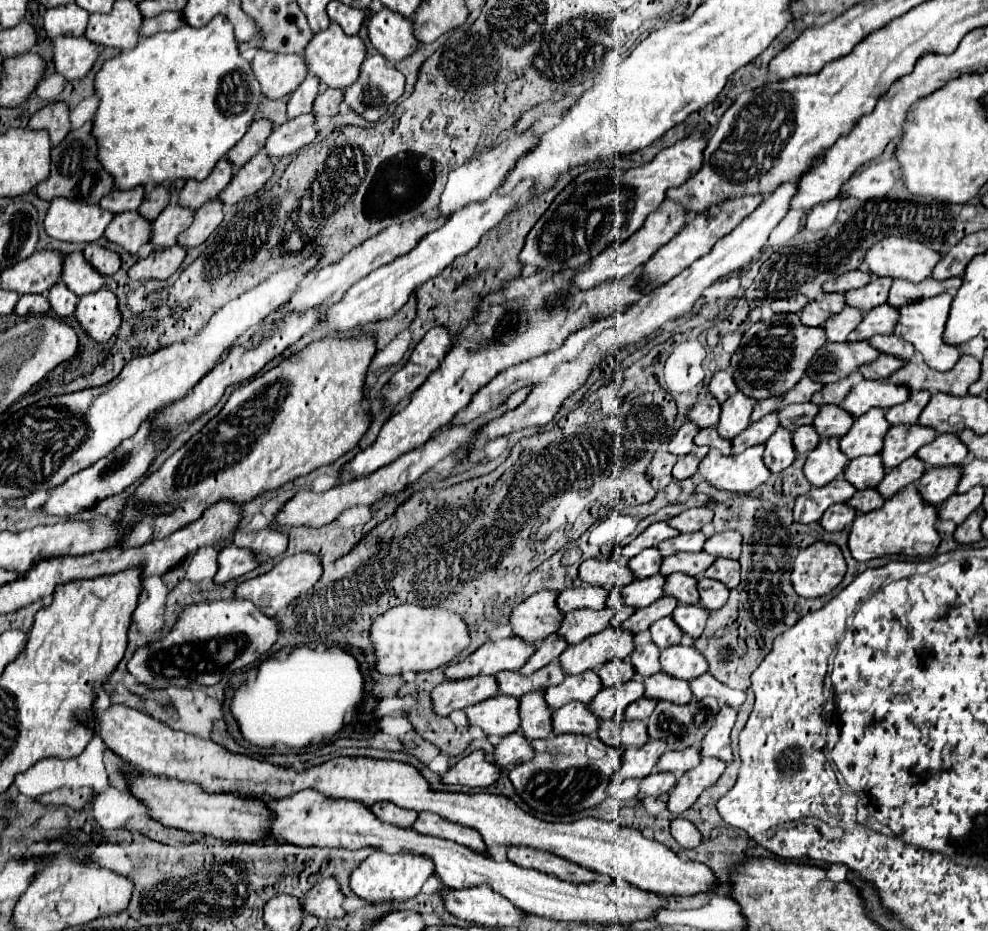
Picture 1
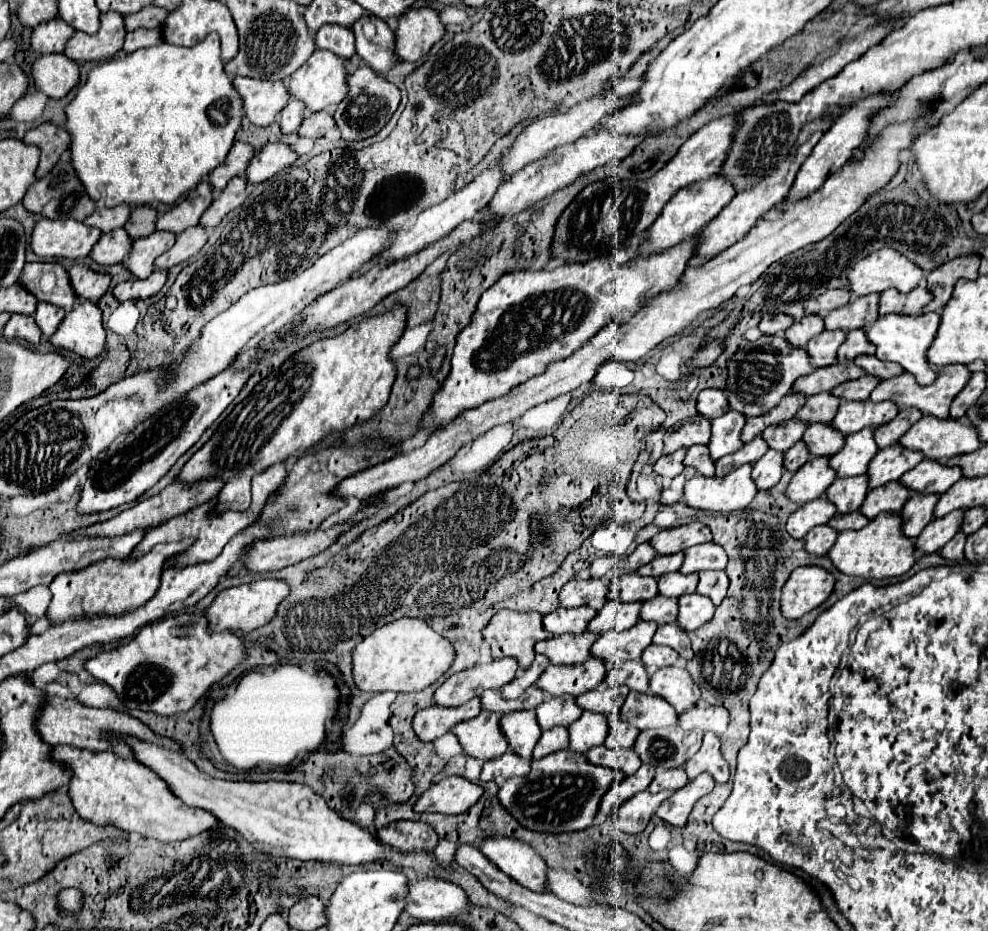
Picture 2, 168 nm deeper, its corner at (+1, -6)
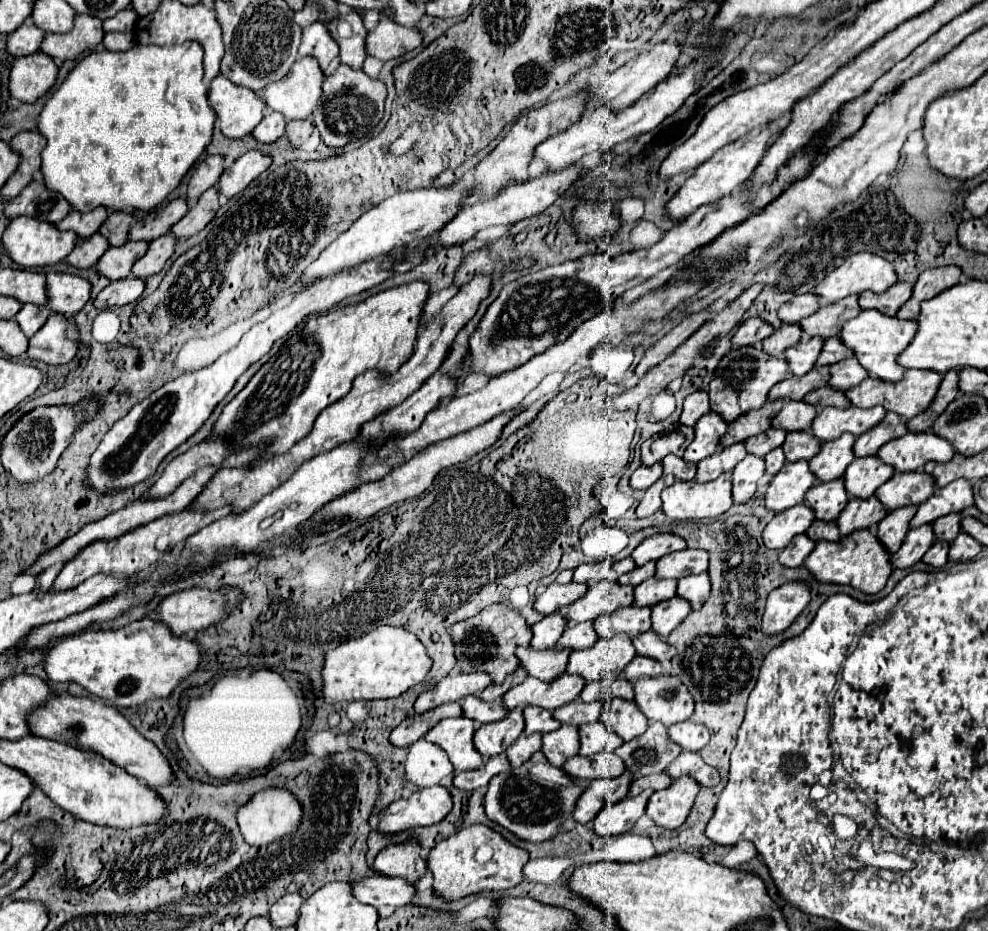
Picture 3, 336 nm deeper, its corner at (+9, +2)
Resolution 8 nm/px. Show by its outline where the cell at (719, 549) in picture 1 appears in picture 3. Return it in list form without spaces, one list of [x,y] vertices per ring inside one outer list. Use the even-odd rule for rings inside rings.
[[[680,550],[674,554],[668,554],[666,558],[660,558],[656,562],[656,578],[674,578],[680,580],[686,574],[700,574],[708,570],[708,554],[704,550]]]

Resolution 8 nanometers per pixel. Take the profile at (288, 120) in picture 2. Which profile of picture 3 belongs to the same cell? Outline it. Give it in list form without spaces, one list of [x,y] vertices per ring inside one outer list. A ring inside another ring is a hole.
[[[268,112],[262,122],[256,126],[256,130],[252,132],[254,140],[262,142],[262,144],[270,144],[270,142],[276,142],[278,138],[284,136],[284,118],[280,114],[274,114],[274,112]]]

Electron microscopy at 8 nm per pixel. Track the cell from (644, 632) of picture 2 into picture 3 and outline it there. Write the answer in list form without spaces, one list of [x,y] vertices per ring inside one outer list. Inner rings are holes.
[[[618,636],[606,642],[596,642],[590,650],[580,650],[570,654],[566,672],[582,676],[586,682],[594,680],[614,682],[634,656],[636,654],[632,640]]]

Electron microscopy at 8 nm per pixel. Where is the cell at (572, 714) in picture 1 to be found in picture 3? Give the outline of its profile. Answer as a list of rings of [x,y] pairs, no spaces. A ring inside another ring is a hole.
[[[530,734],[530,738],[520,736],[508,750],[506,750],[506,758],[510,762],[512,768],[524,764],[534,752],[538,752],[542,746],[542,734]]]

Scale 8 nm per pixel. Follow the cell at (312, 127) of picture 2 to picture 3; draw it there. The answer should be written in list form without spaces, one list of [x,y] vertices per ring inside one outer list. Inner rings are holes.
[[[306,118],[306,120],[290,120],[290,122],[286,122],[286,132],[284,134],[286,134],[288,142],[294,148],[300,148],[300,144],[310,138],[312,130],[314,130],[314,124],[310,122],[310,118]]]

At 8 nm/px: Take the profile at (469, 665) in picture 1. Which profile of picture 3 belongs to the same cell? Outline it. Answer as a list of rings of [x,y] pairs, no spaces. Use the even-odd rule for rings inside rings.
[[[450,674],[438,686],[422,692],[414,704],[416,714],[424,714],[434,710],[446,702],[458,702],[470,694],[478,694],[490,684],[488,674]]]

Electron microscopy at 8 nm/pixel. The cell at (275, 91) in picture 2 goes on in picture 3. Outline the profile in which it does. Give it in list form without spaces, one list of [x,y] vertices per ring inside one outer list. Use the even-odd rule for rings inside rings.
[[[216,76],[208,90],[210,108],[218,120],[220,132],[230,140],[248,136],[266,114],[266,106],[258,94],[234,86],[228,78]]]

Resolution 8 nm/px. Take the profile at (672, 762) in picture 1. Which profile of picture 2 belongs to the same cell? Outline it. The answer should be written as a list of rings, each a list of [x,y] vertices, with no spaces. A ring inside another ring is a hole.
[[[670,768],[664,772],[656,772],[652,786],[648,788],[650,792],[660,792],[660,790],[678,790],[688,784],[688,776],[684,768]]]

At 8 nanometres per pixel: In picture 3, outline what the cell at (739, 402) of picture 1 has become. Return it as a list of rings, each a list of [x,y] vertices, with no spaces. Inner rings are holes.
[[[718,414],[702,416],[694,426],[694,440],[682,456],[684,462],[698,464],[700,460],[722,450],[720,438],[724,432],[726,432],[726,422],[722,422],[722,418],[718,418]]]

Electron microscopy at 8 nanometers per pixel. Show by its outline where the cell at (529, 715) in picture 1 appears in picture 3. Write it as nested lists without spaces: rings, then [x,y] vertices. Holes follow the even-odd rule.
[[[514,710],[514,714],[508,714],[506,718],[480,726],[474,732],[474,748],[484,756],[496,756],[506,752],[508,746],[512,746],[518,736],[524,730],[524,718],[522,718],[522,710]]]

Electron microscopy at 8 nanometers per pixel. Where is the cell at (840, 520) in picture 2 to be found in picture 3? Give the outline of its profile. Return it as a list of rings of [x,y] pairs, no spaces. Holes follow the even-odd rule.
[[[812,522],[812,526],[806,530],[806,536],[814,542],[820,540],[828,540],[828,542],[838,542],[838,526],[834,526],[834,522]]]

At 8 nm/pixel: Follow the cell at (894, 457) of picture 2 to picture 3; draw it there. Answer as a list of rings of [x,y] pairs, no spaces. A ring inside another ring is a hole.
[[[856,458],[844,472],[844,488],[850,498],[868,500],[888,478],[888,466],[882,466],[878,458]]]

